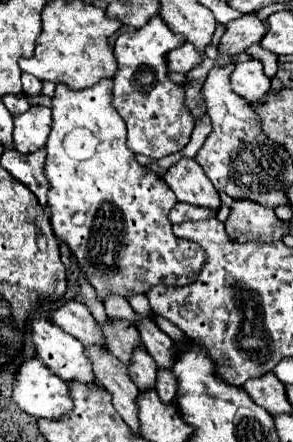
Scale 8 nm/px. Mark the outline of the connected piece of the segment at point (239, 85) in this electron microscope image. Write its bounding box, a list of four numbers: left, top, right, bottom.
[231,58,271,102]

